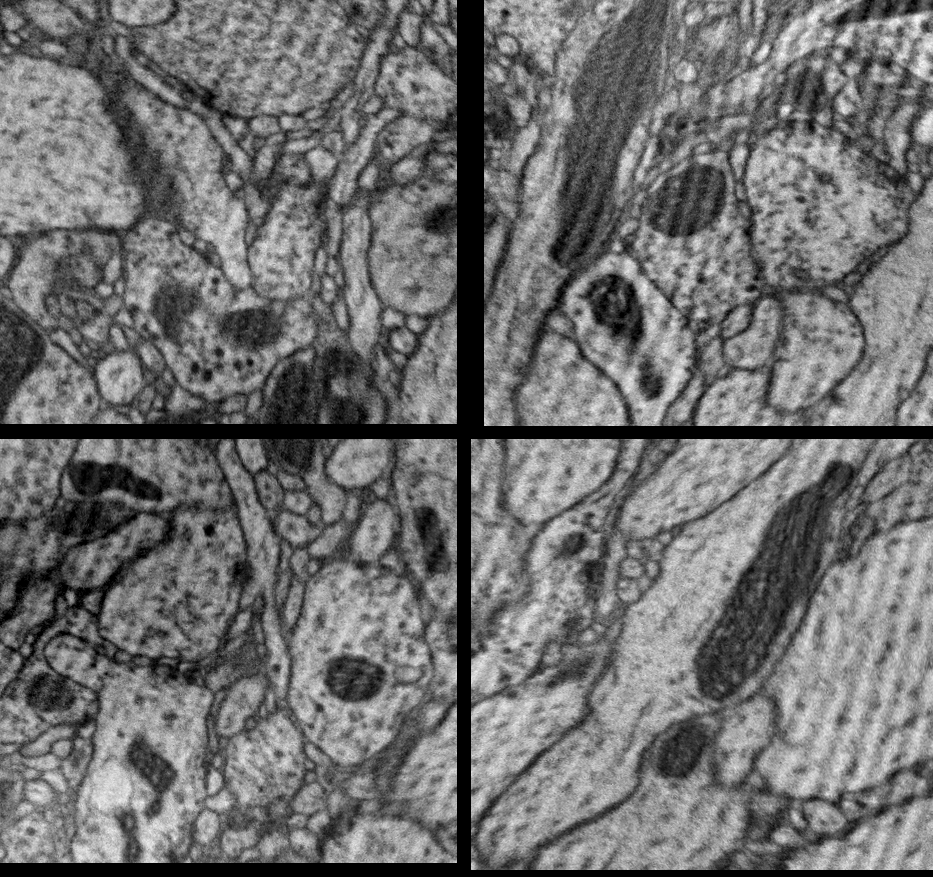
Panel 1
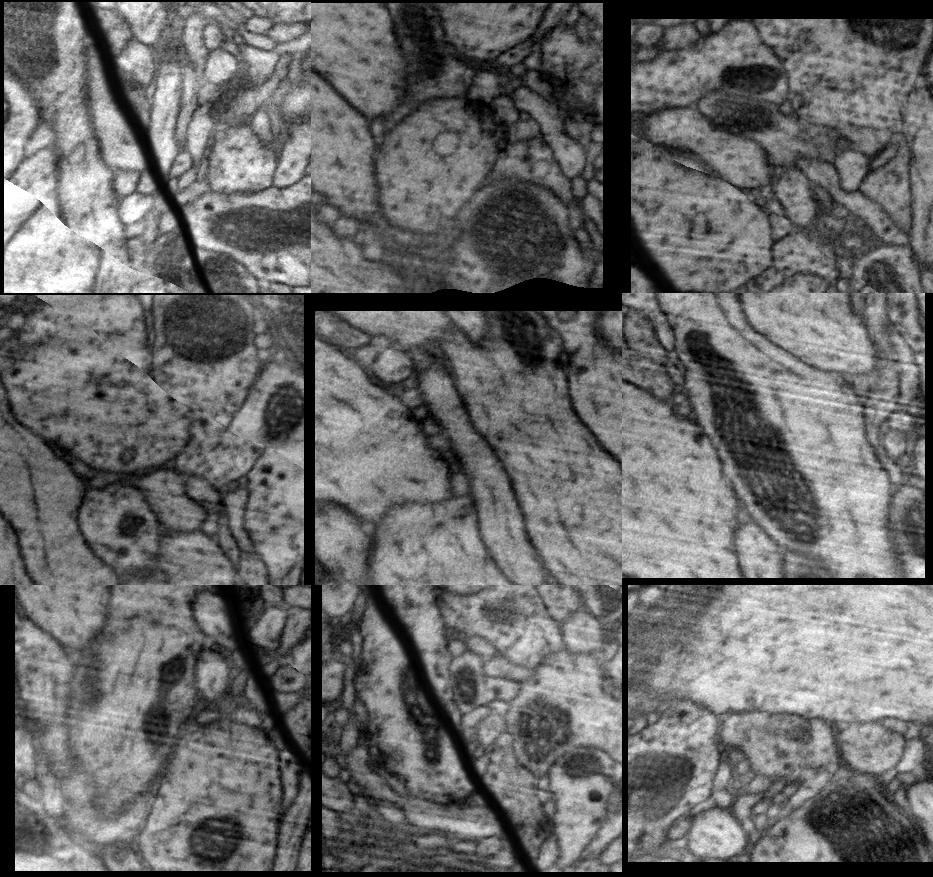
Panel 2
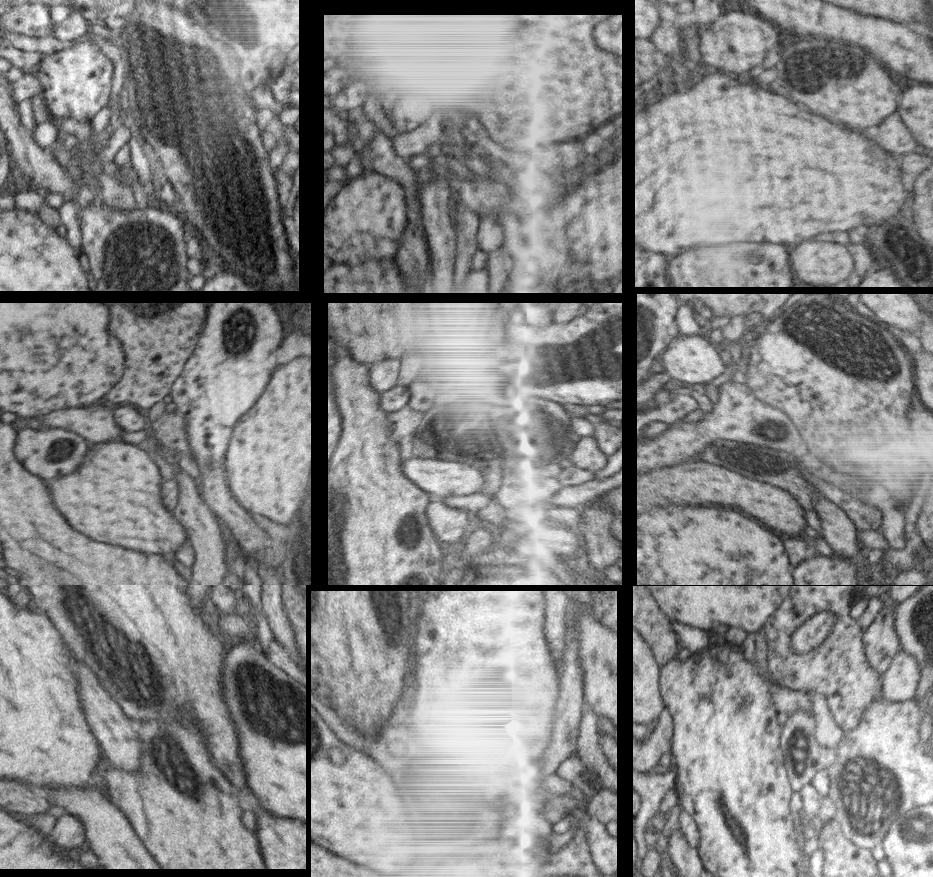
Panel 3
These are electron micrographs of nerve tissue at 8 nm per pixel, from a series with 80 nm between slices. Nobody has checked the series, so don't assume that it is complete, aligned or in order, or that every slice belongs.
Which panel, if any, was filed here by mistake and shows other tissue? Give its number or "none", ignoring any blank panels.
none

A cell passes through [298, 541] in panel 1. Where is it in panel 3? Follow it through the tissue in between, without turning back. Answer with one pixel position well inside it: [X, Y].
[742, 417]

